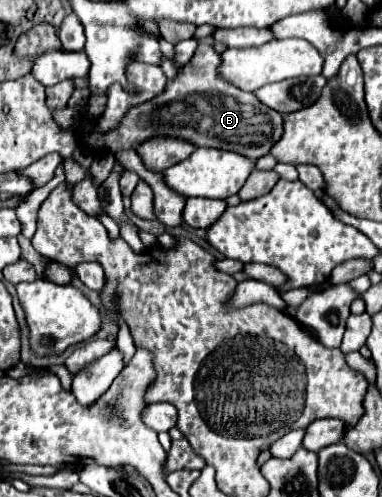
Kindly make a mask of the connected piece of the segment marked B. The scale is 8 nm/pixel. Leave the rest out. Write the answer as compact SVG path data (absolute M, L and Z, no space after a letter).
M211 36L199 40L191 61L179 67L173 79L167 79L165 91L131 107L115 129L91 133L89 145L105 153L117 153L121 149L135 149L151 137L175 137L195 147L233 151L253 161L267 155L283 133L283 115L265 107L253 93L225 83L217 75L219 55L213 51L213 45Z

